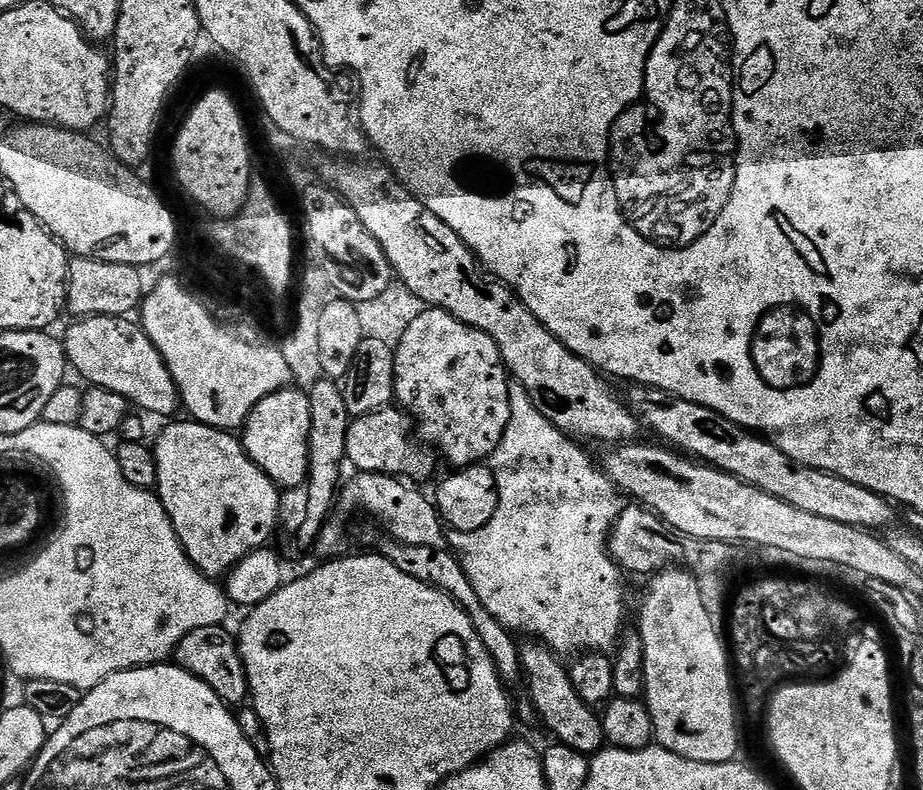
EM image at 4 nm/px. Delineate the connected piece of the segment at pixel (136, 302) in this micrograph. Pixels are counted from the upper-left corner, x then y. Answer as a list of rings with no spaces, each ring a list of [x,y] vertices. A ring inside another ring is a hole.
[[[77,256],[68,267],[68,302],[66,305],[73,317],[85,316],[122,316],[127,317],[132,311],[141,307],[146,295],[144,280],[140,277],[141,269],[135,264],[115,264],[114,262],[102,262],[94,260],[91,256]]]

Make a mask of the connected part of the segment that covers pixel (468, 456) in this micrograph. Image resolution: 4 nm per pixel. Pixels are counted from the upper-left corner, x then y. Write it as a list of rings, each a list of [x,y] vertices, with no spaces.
[[[425,307],[415,315],[405,326],[400,341],[394,344],[395,403],[412,417],[419,439],[438,450],[443,459],[445,456],[453,469],[487,461],[502,442],[502,434],[506,434],[510,422],[510,377],[502,354],[490,334],[458,322],[446,310]]]

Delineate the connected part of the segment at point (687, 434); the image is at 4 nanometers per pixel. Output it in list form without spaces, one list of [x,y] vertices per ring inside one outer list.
[[[632,386],[629,389],[628,396],[626,395],[628,407],[647,427],[649,424],[665,440],[661,440],[665,445],[718,468],[721,472],[729,472],[745,484],[790,506],[798,506],[798,510],[806,510],[806,514],[831,518],[834,522],[846,522],[846,526],[869,530],[888,530],[895,525],[892,523],[896,520],[897,509],[893,501],[874,494],[874,490],[866,490],[866,486],[846,482],[846,478],[838,478],[802,462],[794,462],[794,458],[782,454],[778,446],[774,446],[763,436],[730,422],[730,418],[722,418],[722,414],[706,406],[698,406],[689,400],[680,399],[679,396],[671,396],[661,388]]]

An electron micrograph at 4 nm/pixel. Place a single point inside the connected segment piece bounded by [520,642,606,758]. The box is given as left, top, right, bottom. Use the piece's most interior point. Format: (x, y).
(576, 724)

